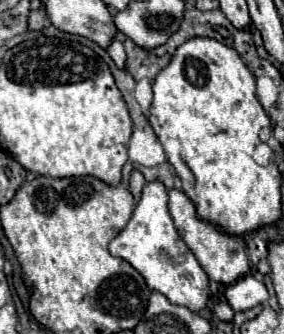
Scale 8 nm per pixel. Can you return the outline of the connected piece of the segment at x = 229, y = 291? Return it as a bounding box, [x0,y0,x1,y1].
[226,275,268,311]

